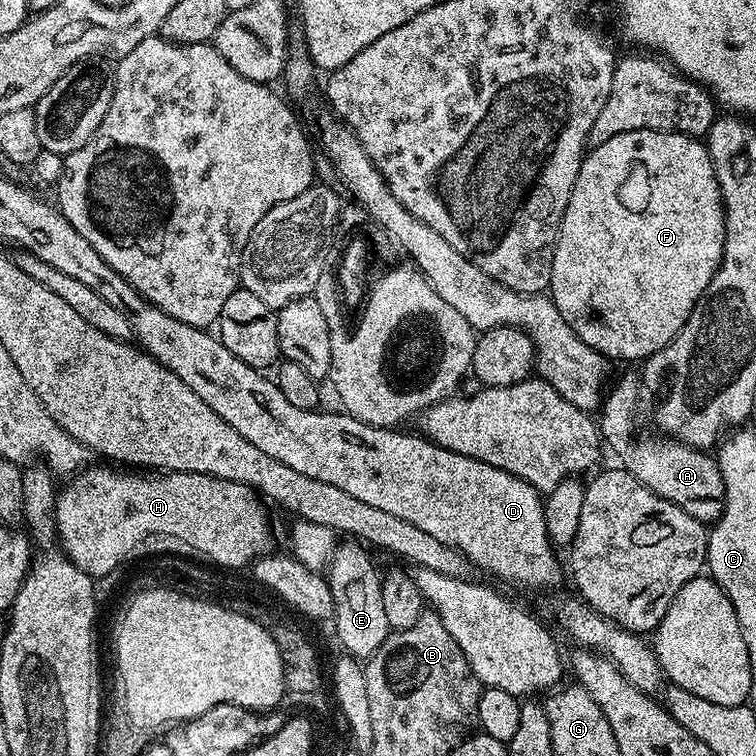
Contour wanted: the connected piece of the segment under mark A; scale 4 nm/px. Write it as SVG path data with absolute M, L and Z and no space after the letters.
M628 372L614 384L607 389L598 409L598 427L603 443L607 447L609 444L620 455L622 467L632 472L638 482L654 490L654 494L674 502L674 506L690 514L690 518L714 522L724 509L724 483L715 455L660 434L651 436L648 432L638 433L636 440L632 436L624 440L624 432L632 432L636 428L636 388L638 392L642 380L637 373L635 376Z

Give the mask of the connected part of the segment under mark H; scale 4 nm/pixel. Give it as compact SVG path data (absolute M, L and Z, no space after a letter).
M89 466L75 473L65 483L69 484L65 488L61 487L56 494L56 534L59 547L74 562L74 566L78 566L78 570L82 570L87 576L95 578L121 567L120 559L135 544L140 544L151 536L173 536L174 539L189 544L194 551L201 552L206 559L221 564L216 566L224 570L247 569L252 561L273 551L272 524L264 509L265 501L255 488L197 472L141 474L136 470L108 467L112 468Z

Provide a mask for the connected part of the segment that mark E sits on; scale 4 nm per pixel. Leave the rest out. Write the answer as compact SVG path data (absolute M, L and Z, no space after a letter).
M356 542L344 543L341 543L332 553L326 568L326 579L336 607L334 613L336 640L349 656L372 658L383 649L384 639L388 637L390 631L386 622L386 609L382 607L380 589L382 572L381 569L376 569L371 556L373 553L367 547Z

